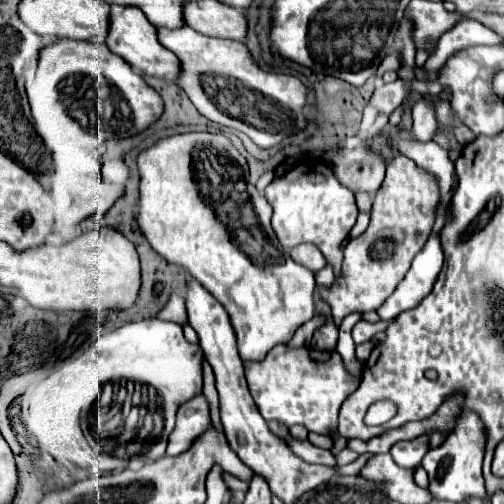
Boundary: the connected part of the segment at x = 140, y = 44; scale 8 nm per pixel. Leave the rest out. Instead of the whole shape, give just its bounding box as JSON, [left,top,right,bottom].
[107,7,179,83]

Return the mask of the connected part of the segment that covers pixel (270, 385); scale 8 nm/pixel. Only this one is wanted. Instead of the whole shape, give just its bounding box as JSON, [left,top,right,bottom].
[243,345,359,435]

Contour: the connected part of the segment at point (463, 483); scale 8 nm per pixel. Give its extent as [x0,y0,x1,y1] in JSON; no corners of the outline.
[425,411,487,501]

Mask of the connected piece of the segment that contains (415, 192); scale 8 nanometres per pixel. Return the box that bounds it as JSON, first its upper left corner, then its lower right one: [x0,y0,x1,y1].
[319,155,439,327]

